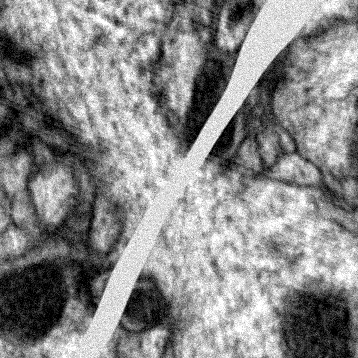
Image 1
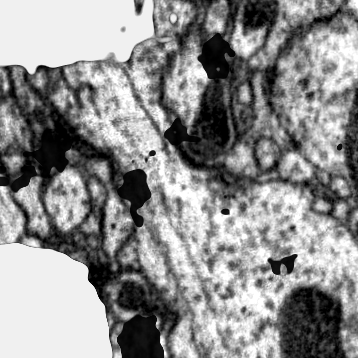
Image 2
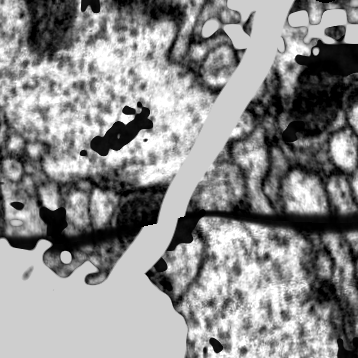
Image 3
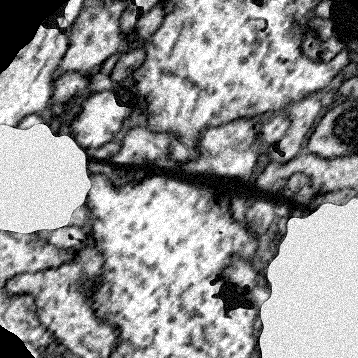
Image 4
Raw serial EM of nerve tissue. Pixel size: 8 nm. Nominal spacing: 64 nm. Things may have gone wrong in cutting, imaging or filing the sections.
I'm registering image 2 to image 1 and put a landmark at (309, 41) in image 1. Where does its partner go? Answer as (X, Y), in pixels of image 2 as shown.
(294, 23)

